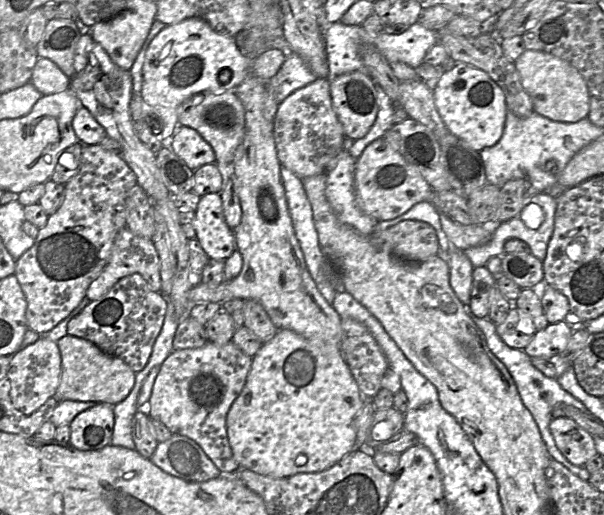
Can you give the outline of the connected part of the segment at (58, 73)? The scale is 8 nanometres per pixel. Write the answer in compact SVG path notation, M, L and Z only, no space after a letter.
M39 57L32 71L31 83L42 95L47 95L67 89L70 79L54 62Z

